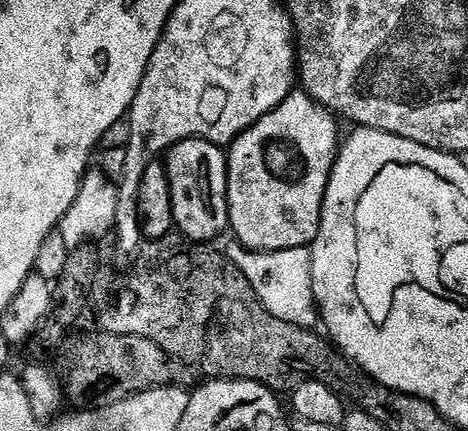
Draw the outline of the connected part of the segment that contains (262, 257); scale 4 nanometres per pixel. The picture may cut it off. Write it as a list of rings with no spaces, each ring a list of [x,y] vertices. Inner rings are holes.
[[[238,245],[232,248],[229,258],[241,269],[249,285],[253,285],[257,297],[273,317],[281,317],[281,321],[289,321],[298,327],[314,328],[320,322],[319,308],[315,306],[313,297],[311,253],[307,247],[288,251],[248,251]]]

